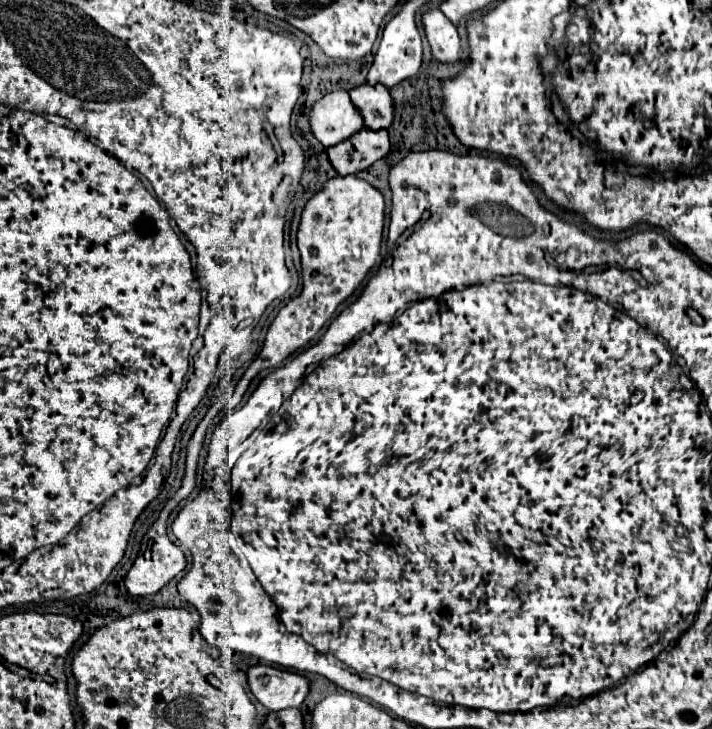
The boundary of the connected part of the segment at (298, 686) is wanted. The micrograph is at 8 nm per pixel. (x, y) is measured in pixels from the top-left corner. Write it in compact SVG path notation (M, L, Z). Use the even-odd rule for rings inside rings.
M257 664L247 670L247 682L253 696L267 710L297 708L309 692L309 682L295 672L279 670L267 664Z

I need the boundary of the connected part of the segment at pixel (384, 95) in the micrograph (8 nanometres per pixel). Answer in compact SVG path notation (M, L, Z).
M381 84L377 86L357 86L349 90L349 96L365 120L365 128L381 130L389 128L393 122L393 100L389 90Z

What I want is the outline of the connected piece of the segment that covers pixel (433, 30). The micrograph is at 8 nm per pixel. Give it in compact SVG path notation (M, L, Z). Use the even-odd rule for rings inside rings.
M431 8L421 16L425 36L431 44L431 52L439 62L453 62L459 58L461 40L455 24L439 12L439 8Z

